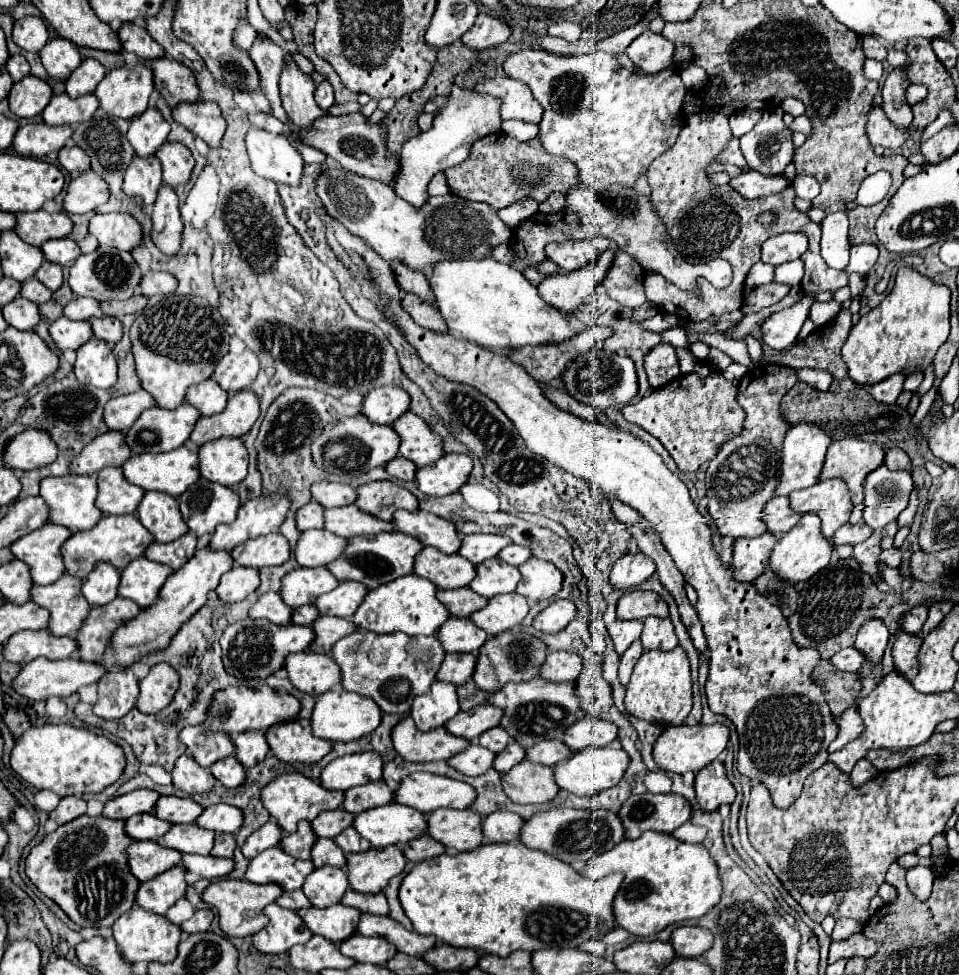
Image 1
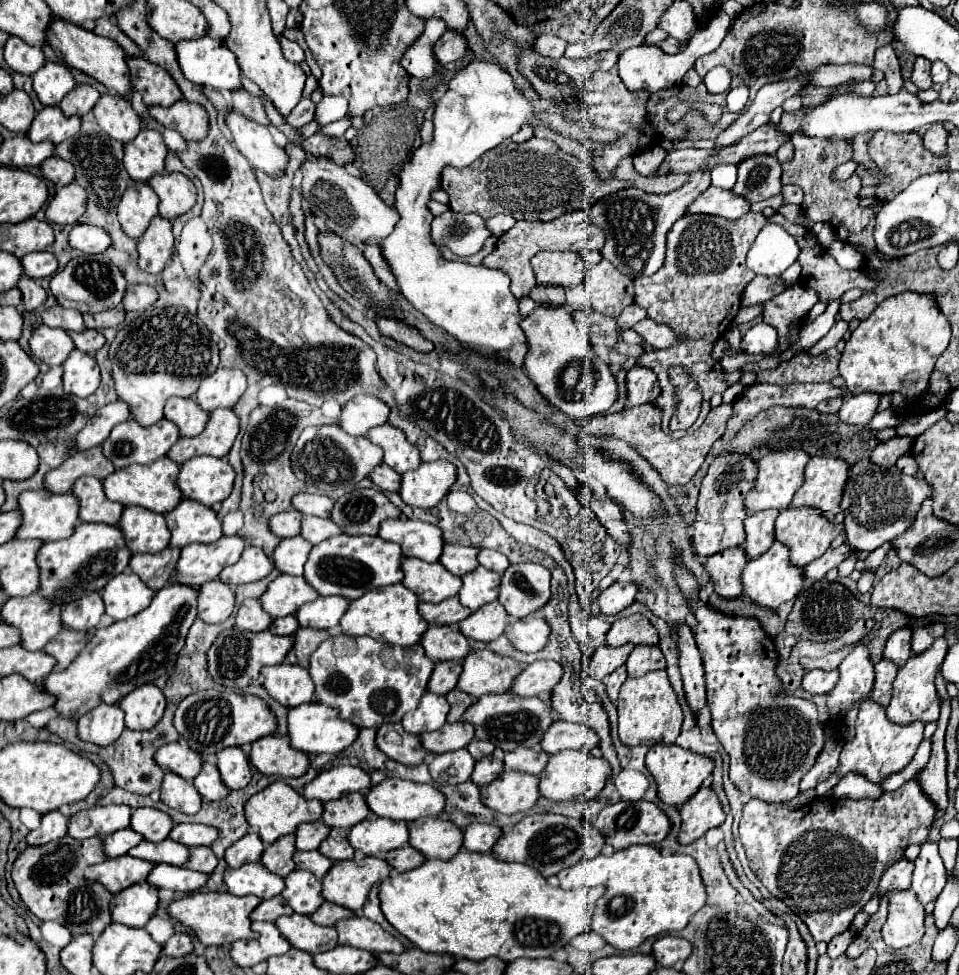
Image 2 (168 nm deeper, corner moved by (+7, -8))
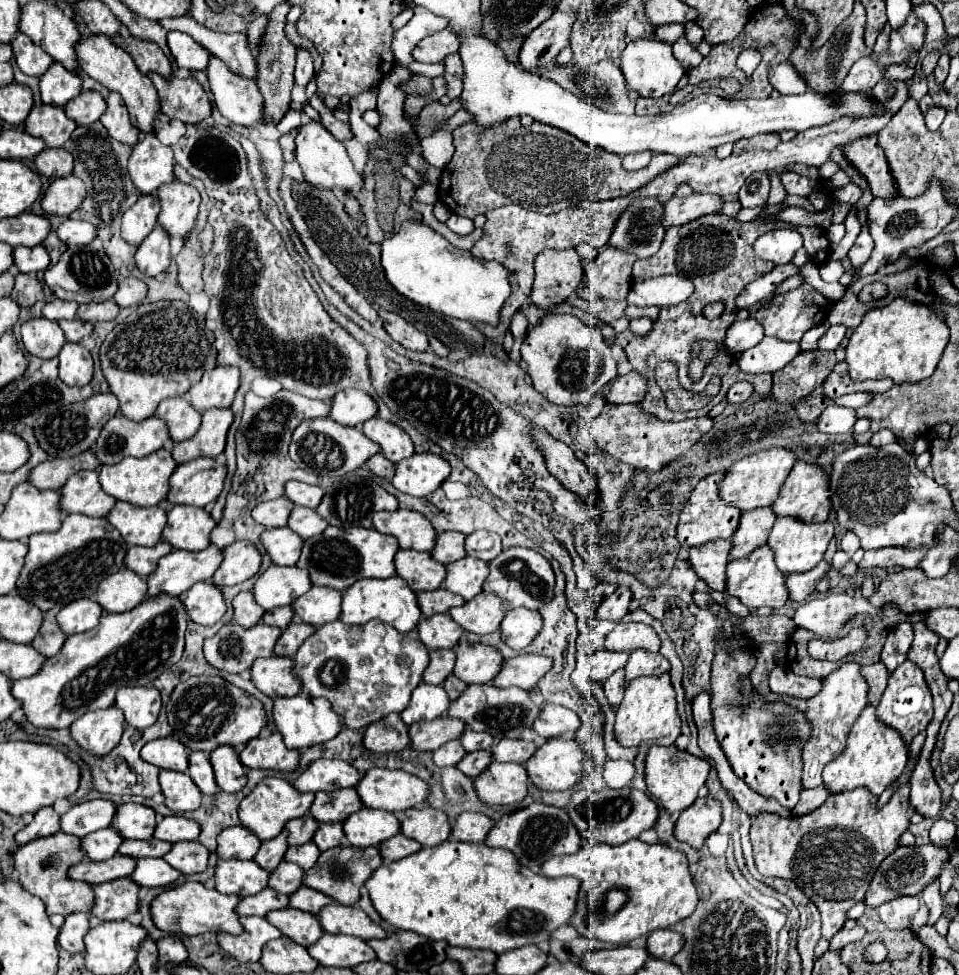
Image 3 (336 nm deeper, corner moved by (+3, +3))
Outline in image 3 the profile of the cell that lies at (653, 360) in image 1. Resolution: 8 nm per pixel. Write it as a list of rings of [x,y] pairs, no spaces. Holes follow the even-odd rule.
[[[630,371],[628,375],[616,377],[610,383],[604,399],[606,403],[612,403],[612,405],[624,405],[624,403],[640,403],[644,395],[646,395],[646,379]]]

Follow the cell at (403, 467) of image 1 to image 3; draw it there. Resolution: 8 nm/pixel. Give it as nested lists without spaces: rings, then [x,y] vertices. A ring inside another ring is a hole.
[[[374,455],[374,457],[370,457],[368,461],[366,461],[366,467],[374,473],[374,475],[378,475],[378,477],[382,477],[382,479],[392,479],[392,475],[394,475],[394,463],[390,463],[388,459],[384,459],[384,455]]]

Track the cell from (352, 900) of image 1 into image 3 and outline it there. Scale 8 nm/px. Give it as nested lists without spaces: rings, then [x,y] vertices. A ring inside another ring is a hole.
[[[300,887],[298,891],[292,893],[288,905],[294,907],[294,909],[300,909],[300,911],[316,915],[328,903],[332,903],[332,899],[328,895],[324,895],[320,891],[314,891],[314,889],[308,889],[308,887]]]

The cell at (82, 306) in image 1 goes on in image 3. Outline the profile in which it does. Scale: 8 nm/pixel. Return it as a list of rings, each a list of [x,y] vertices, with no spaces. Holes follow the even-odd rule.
[[[54,299],[52,303],[44,305],[42,315],[50,321],[60,321],[60,319],[76,319],[76,309],[78,303],[76,301],[62,301],[62,299]]]

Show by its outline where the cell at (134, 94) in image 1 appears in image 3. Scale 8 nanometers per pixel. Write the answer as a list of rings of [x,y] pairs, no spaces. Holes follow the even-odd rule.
[[[110,93],[106,103],[108,103],[108,107],[106,107],[104,115],[100,117],[100,123],[106,127],[108,135],[112,135],[112,139],[118,139],[120,143],[134,147],[140,139],[140,131],[130,123],[124,101],[120,99],[120,95]]]

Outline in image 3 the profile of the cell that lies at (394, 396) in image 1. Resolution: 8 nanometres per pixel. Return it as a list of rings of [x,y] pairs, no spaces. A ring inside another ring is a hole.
[[[348,389],[332,397],[332,409],[328,417],[340,425],[360,427],[364,421],[374,417],[376,411],[378,407],[368,393],[360,389]]]

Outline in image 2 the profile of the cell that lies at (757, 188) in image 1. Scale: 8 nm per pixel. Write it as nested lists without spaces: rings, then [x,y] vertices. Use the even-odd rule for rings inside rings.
[[[710,186],[704,194],[700,194],[700,198],[696,198],[690,204],[688,212],[690,214],[716,214],[716,216],[734,220],[748,214],[750,206],[752,204],[744,202],[740,194],[732,194],[732,190],[726,190],[726,188]]]

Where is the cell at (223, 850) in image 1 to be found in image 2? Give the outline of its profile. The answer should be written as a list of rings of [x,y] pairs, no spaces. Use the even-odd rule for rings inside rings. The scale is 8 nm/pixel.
[[[196,846],[196,848],[192,848],[190,860],[184,864],[184,868],[206,872],[206,874],[212,874],[216,866],[218,866],[218,858],[216,858],[216,854],[212,854],[210,846]]]

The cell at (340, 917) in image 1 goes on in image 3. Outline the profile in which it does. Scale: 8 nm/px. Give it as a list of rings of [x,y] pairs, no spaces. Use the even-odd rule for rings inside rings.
[[[286,907],[280,911],[268,911],[266,919],[276,929],[280,929],[280,933],[284,937],[294,939],[294,943],[304,945],[304,947],[316,943],[316,939],[320,939],[324,935],[324,931],[320,929],[320,923],[314,915],[292,909],[292,907]]]

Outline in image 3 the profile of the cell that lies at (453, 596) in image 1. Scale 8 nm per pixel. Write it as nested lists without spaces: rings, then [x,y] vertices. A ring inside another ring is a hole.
[[[434,589],[434,591],[418,591],[418,607],[422,611],[422,617],[432,617],[436,613],[446,613],[454,605],[462,605],[464,599],[456,593],[448,593],[446,589]]]

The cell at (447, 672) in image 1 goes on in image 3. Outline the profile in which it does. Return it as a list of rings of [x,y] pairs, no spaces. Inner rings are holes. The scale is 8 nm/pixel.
[[[440,649],[440,651],[430,651],[430,665],[426,667],[422,681],[430,685],[442,685],[444,679],[452,673],[456,655],[452,649]]]

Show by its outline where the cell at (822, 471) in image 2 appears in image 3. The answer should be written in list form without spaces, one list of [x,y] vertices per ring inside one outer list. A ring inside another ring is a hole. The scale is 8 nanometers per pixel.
[[[796,461],[788,479],[780,487],[778,499],[772,503],[772,511],[776,517],[794,517],[804,523],[824,523],[830,511],[830,489],[828,489],[828,475],[810,463]]]

